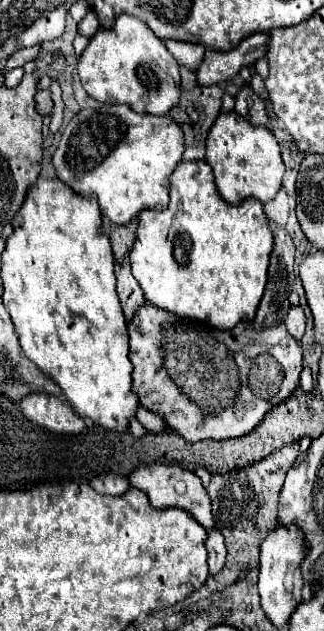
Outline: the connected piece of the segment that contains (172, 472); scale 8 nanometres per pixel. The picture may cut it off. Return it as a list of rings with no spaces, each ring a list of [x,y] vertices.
[[[141,465],[131,475],[131,485],[145,491],[149,495],[149,501],[157,509],[165,507],[179,507],[189,511],[205,529],[215,529],[215,519],[211,513],[211,499],[207,497],[207,489],[201,485],[199,477],[195,477],[193,471],[179,469],[175,465]]]

